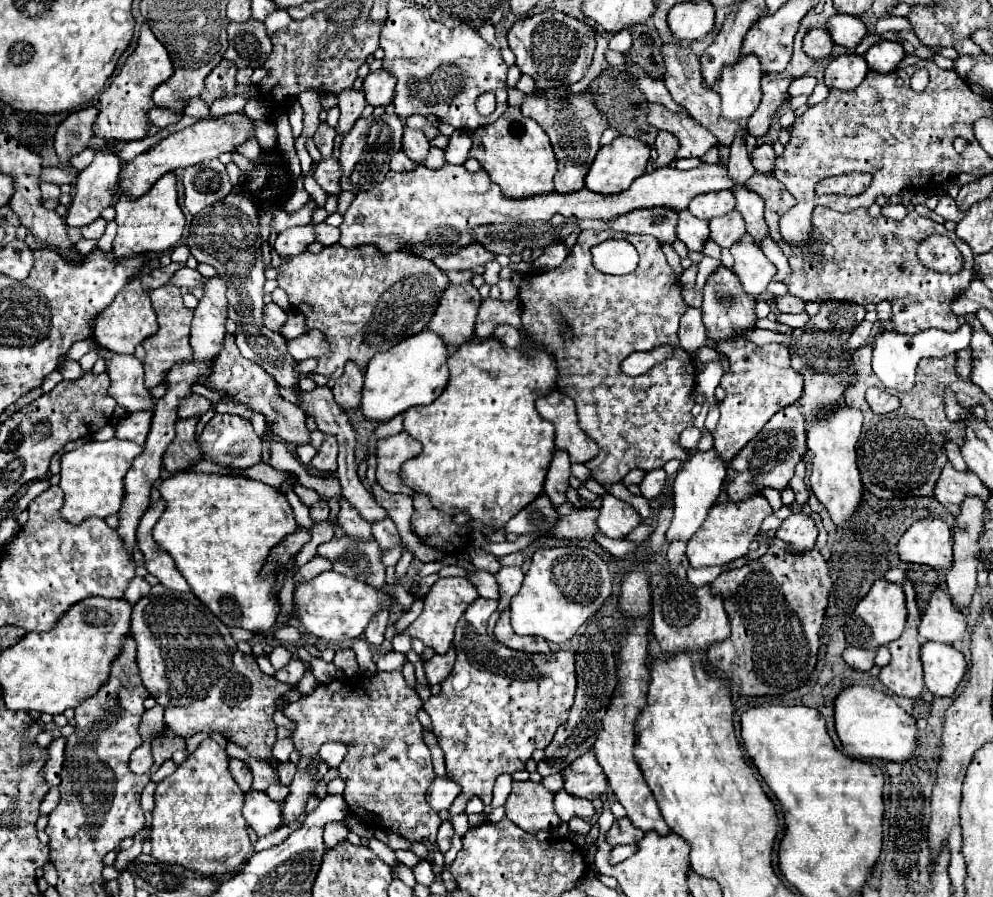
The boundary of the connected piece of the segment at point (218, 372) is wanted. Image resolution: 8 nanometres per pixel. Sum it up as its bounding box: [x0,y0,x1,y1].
[198,333,308,447]

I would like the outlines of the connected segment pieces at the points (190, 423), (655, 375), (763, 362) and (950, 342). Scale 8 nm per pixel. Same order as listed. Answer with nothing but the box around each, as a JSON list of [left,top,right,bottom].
[[162,419,202,473],[520,229,696,485],[714,339,802,463],[872,323,974,393]]

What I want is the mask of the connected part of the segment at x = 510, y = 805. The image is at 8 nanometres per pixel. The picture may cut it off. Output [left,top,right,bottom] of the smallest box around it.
[506,781,562,833]

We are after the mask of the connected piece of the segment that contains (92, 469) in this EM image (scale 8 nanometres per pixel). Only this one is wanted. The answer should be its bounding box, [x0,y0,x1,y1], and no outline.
[60,441,142,523]

